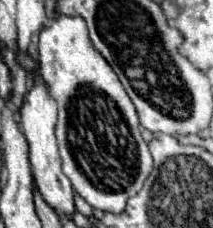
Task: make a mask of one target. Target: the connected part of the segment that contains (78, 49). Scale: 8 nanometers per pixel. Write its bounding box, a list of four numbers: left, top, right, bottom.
[38,16,154,212]

